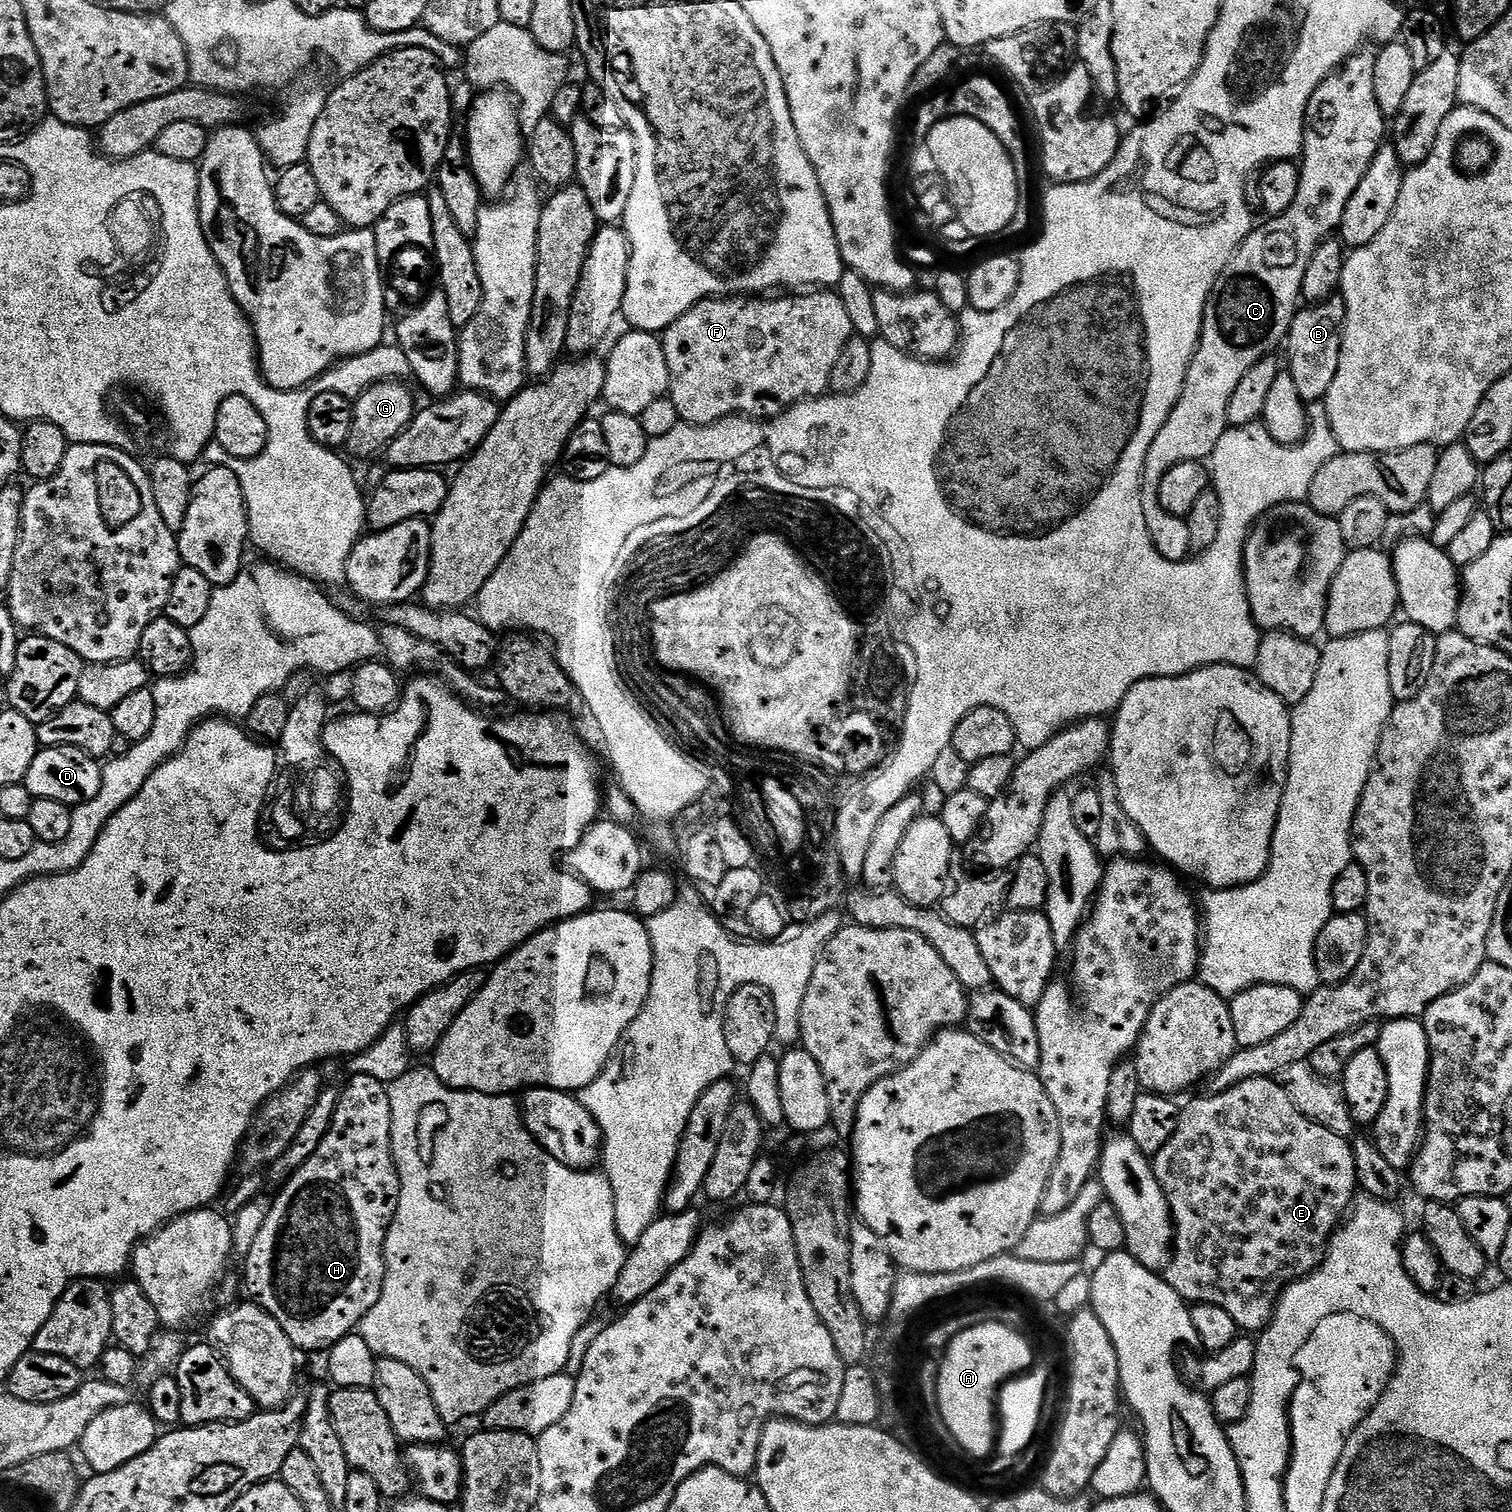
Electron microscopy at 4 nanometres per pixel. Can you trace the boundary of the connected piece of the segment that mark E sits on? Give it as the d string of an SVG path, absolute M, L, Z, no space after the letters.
M1267 1076L1238 1082L1238 1086L1228 1088L1224 1092L1203 1095L1181 1107L1178 1126L1174 1134L1170 1134L1170 1142L1166 1142L1166 1146L1162 1146L1162 1150L1158 1150L1158 1154L1152 1160L1152 1169L1158 1178L1158 1186L1162 1186L1162 1194L1166 1196L1166 1202L1172 1211L1174 1229L1172 1259L1169 1260L1167 1268L1163 1269L1162 1275L1165 1282L1189 1305L1222 1306L1222 1310L1226 1310L1226 1314L1234 1318L1241 1333L1259 1334L1271 1324L1280 1293L1294 1281L1311 1274L1322 1263L1328 1253L1328 1244L1333 1234L1341 1227L1342 1221L1349 1215L1357 1199L1353 1141L1347 1136L1330 1134L1330 1130L1326 1130L1326 1126L1318 1126L1318 1122L1310 1122L1310 1118L1306 1118L1302 1110L1298 1110L1298 1106L1290 1102L1290 1094L1282 1090L1279 1082Z

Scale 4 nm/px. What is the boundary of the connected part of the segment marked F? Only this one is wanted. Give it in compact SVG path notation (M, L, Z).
M808 290L803 294L784 294L781 300L776 298L749 298L734 296L731 298L713 298L698 302L682 318L678 318L662 333L664 349L666 350L666 366L670 366L670 386L668 399L674 402L681 421L685 424L713 424L725 420L728 416L747 416L753 420L773 420L782 415L803 400L815 400L823 396L830 389L830 374L842 355L842 346L846 346L848 339L854 335L850 326L850 317L846 314L846 306L842 306L842 298L832 290Z

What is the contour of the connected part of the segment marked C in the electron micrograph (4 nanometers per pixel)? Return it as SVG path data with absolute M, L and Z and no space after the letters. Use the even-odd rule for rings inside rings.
M1368 46L1361 48L1335 72L1329 74L1318 86L1318 90L1314 90L1304 119L1304 150L1298 160L1300 181L1294 206L1290 206L1290 210L1286 210L1281 216L1265 219L1261 228L1260 225L1253 227L1230 258L1230 262L1226 262L1226 270L1222 270L1222 274L1214 282L1214 290L1208 295L1208 305L1204 308L1200 341L1190 362L1190 370L1186 370L1186 382L1182 382L1182 394L1174 410L1170 410L1166 426L1158 430L1158 438L1154 438L1146 454L1140 479L1142 518L1146 518L1146 530L1150 530L1150 542L1154 542L1154 550L1158 550L1162 558L1175 564L1189 559L1192 552L1190 526L1185 517L1162 510L1158 486L1162 486L1162 478L1166 478L1166 474L1170 474L1174 466L1182 466L1182 462L1207 461L1224 432L1229 429L1226 410L1230 407L1230 397L1242 383L1243 376L1250 371L1250 366L1258 366L1262 358L1273 355L1277 351L1275 348L1287 341L1292 319L1302 300L1300 291L1302 277L1306 275L1306 265L1310 263L1314 250L1318 250L1321 242L1329 239L1339 229L1342 214L1346 214L1346 202L1350 202L1354 190L1358 190L1366 170L1370 170L1370 162L1374 162L1374 154L1378 154L1380 145L1385 143L1386 117L1382 110L1378 110L1378 98L1374 94L1376 52L1370 49Z

